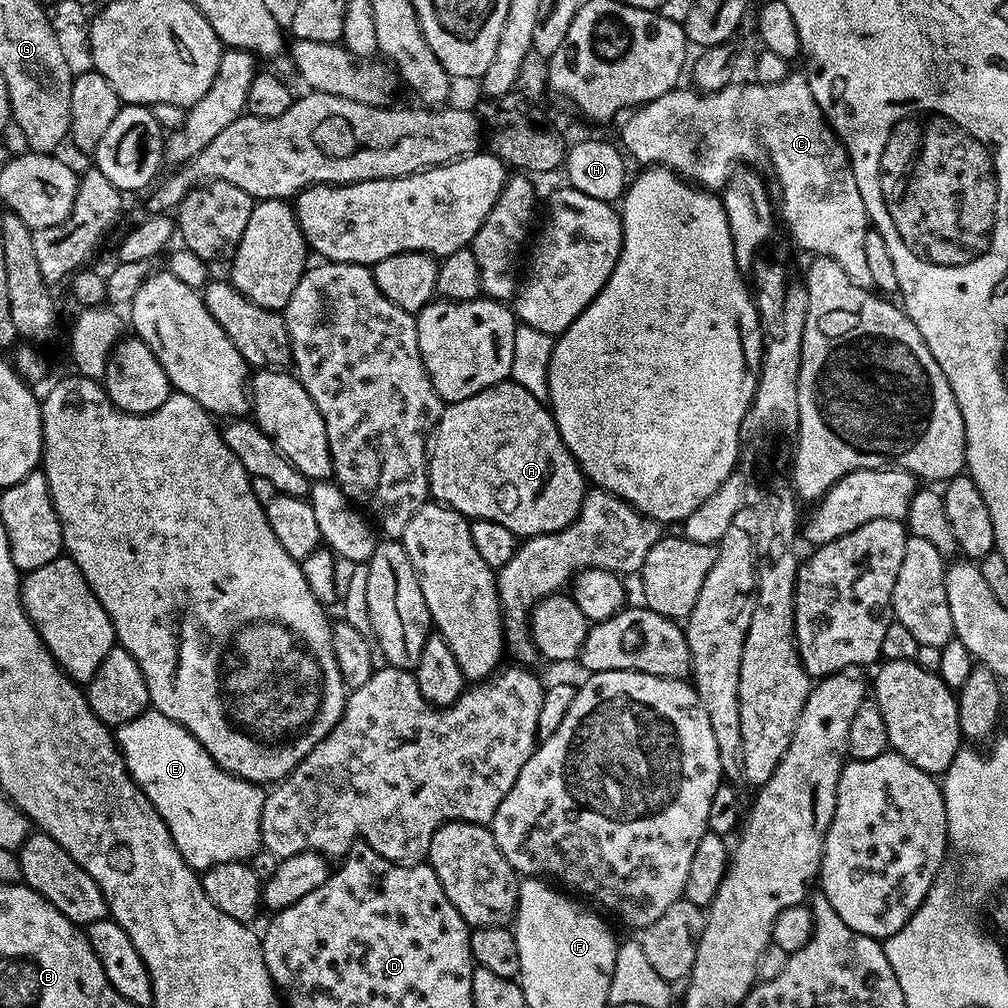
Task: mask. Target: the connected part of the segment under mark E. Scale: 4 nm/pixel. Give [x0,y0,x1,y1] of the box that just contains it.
[115,707,265,870]

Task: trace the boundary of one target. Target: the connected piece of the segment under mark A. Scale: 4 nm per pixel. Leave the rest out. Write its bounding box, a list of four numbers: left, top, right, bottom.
[426,382,586,538]

